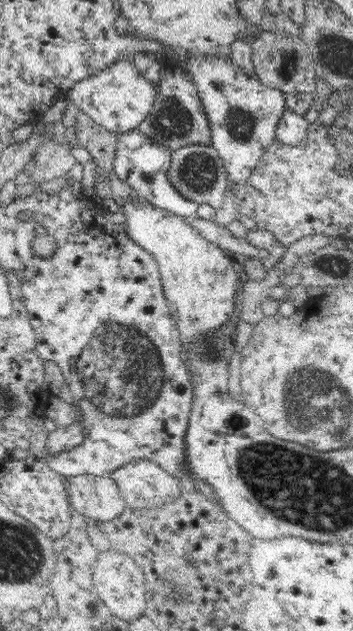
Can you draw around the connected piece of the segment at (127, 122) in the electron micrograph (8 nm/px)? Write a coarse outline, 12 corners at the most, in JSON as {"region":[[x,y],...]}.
{"region":[[117,60],[67,91],[74,112],[116,134],[160,95],[136,61]]}

